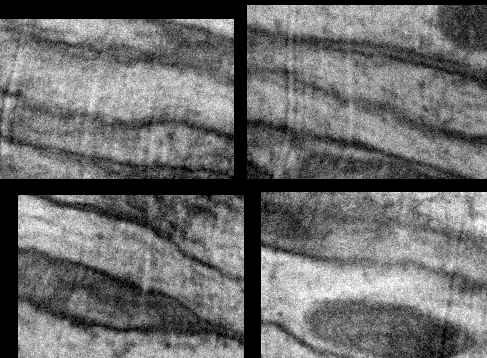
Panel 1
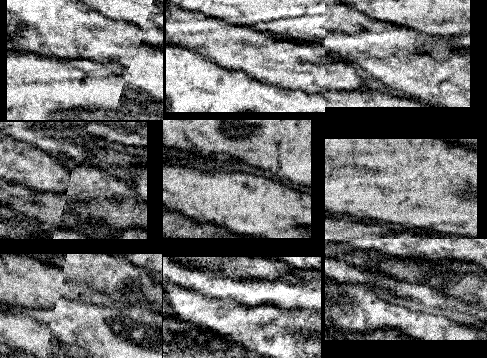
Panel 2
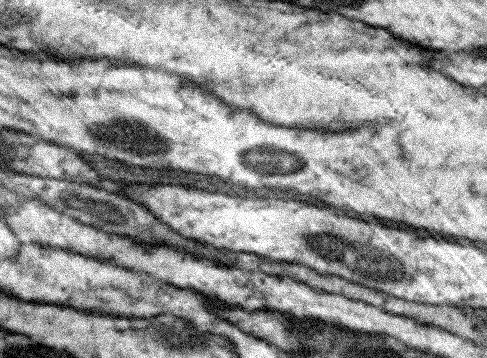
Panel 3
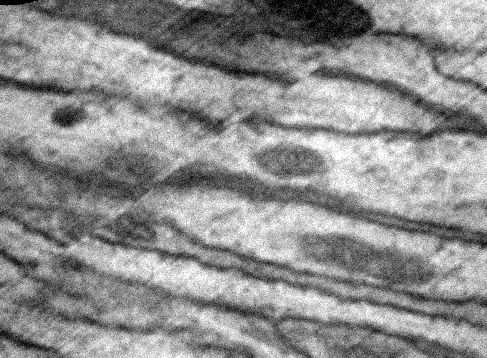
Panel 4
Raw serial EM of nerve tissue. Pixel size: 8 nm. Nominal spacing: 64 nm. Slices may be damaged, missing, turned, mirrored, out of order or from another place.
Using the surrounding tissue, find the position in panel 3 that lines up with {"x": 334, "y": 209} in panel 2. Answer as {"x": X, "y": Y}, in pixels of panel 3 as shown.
{"x": 369, "y": 211}

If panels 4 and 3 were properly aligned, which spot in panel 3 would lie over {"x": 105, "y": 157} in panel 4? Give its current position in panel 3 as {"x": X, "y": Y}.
{"x": 109, "y": 134}

